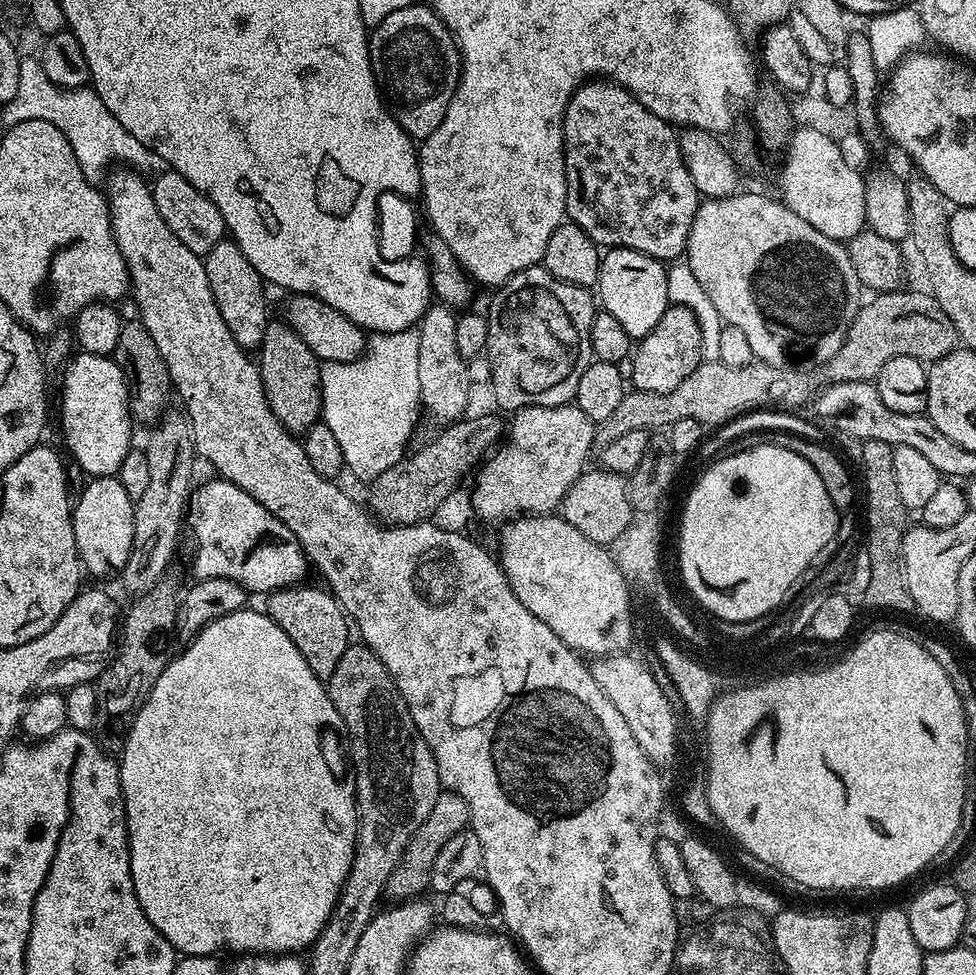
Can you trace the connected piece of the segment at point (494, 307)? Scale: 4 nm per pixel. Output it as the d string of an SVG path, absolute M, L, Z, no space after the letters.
M542 266L516 272L506 283L499 285L495 292L496 297L493 298L492 305L489 306L488 310L486 309L486 317L489 324L486 357L488 356L489 362L492 363L492 392L496 395L497 406L505 408L508 414L515 414L521 408L529 408L530 406L546 406L549 408L550 406L562 406L563 404L573 403L578 390L578 382L582 379L582 370L586 370L586 366L592 363L594 359L592 347L590 346L590 326L596 317L598 304L594 299L593 293L587 288L579 288L570 282L562 282L558 278L554 278L554 274L550 274Z

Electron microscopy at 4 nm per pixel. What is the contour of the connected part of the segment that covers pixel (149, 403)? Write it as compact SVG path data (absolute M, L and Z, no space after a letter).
M125 319L121 323L114 359L128 384L128 410L132 414L133 421L137 425L155 425L160 417L165 415L169 407L168 395L171 397L174 389L166 362L162 362L162 354L158 354L158 346L154 346L150 330L146 330L146 326L141 324L139 319Z

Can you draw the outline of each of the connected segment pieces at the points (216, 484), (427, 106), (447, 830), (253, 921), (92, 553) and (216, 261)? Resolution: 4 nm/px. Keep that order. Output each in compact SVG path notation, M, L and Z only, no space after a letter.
M223 478L211 479L191 493L186 509L186 528L192 531L193 577L230 578L249 594L299 585L310 565L290 526L274 518L266 506L254 502L246 490Z
M409 2L402 10L394 10L394 14L382 18L380 24L371 29L368 38L372 73L376 82L386 93L386 103L392 116L406 130L413 141L422 142L442 122L450 102L454 98L456 88L460 84L460 48L456 44L456 37L438 18L438 14L428 7L427 3Z
M447 790L441 791L434 802L434 810L430 810L426 822L422 822L422 826L414 830L410 842L406 842L406 850L402 850L402 858L398 866L394 866L390 878L386 878L384 896L390 898L389 901L399 902L417 899L424 894L424 891L427 893L432 882L434 858L438 858L438 850L442 850L442 846L450 838L454 838L454 834L465 831L469 824L468 807L461 796Z
M248 611L231 612L214 622L210 622L190 641L185 647L188 649L181 656L173 655L169 659L168 665L164 667L162 674L158 678L158 682L154 682L154 690L150 690L146 702L138 710L138 714L132 723L132 729L129 730L128 737L124 743L122 755L118 760L120 766L120 789L124 795L124 820L128 824L128 853L130 854L130 874L134 882L134 894L138 894L138 902L142 906L146 918L150 918L150 922L164 935L166 942L170 942L170 946L176 949L177 953L184 956L300 954L303 953L303 948L304 951L311 949L313 942L316 941L318 934L326 926L326 922L334 910L338 894L348 877L348 871L352 869L352 859L356 849L358 817L356 815L354 788L351 783L343 784L342 781L336 780L336 772L328 765L328 756L324 753L323 742L320 741L320 731L323 728L337 728L338 730L344 728L342 718L338 714L338 710L334 710L334 702L330 702L325 681L319 680L314 674L314 670L310 670L310 666L306 666L306 658L302 658L302 654L298 654L298 646L294 646L294 642L290 642L290 638L286 638L286 634L282 634L280 627L263 611Z
M97 476L87 481L88 485L80 492L80 497L75 497L72 509L72 529L76 553L85 573L92 576L115 577L121 568L126 566L126 558L130 558L130 550L134 542L134 510L135 503L126 494L126 486L116 476Z
M225 238L203 257L204 269L206 270L206 282L210 282L210 294L214 294L214 302L218 302L218 311L234 334L234 342L245 350L259 349L262 338L266 334L270 317L268 317L268 300L264 297L266 282L250 266L246 254L235 244L231 238Z

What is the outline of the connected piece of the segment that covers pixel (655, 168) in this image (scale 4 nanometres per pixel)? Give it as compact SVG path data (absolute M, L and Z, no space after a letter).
M593 78L576 89L564 115L564 165L567 219L586 230L595 244L605 249L638 250L661 262L672 262L685 255L690 226L702 197L694 186L694 178L690 178L690 170L686 170L680 137L673 125L658 118L658 114L650 114L621 84Z

